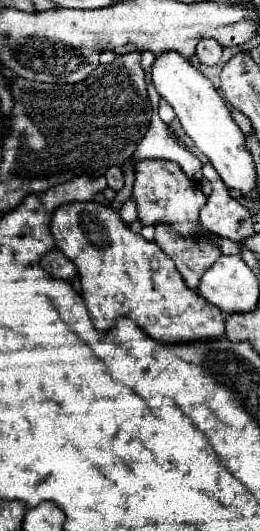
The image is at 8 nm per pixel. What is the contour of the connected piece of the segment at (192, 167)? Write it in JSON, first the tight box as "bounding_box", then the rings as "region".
{"bounding_box":[132,114,202,180],"region":[[[154,114],[150,130],[146,132],[146,136],[142,138],[138,150],[134,152],[132,160],[134,164],[144,160],[144,158],[164,158],[164,160],[172,160],[176,164],[180,164],[180,168],[188,174],[188,178],[198,180],[200,178],[200,170],[202,170],[202,162],[196,158],[196,154],[192,154],[186,146],[182,146],[170,132],[168,126],[158,118],[158,114]]]}

